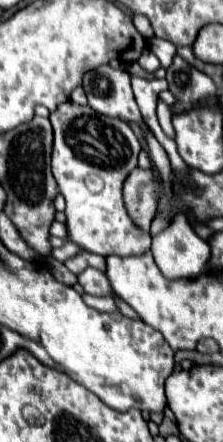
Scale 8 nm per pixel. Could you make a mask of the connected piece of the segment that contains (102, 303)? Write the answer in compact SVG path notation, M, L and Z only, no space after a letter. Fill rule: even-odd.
M85 295L85 303L97 311L107 311L107 313L113 313L117 311L115 303L111 297L91 297L91 295Z

